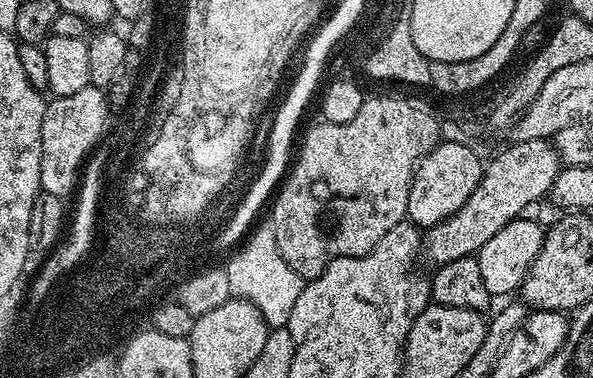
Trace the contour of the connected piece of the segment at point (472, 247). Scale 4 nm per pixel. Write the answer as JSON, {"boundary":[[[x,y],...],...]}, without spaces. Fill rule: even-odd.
{"boundary":[[[547,139],[522,141],[516,140],[512,142],[509,148],[504,148],[492,161],[484,164],[484,177],[478,182],[478,186],[474,190],[474,194],[470,194],[470,198],[466,198],[466,206],[462,206],[462,210],[458,210],[450,218],[446,218],[441,224],[435,224],[433,228],[427,229],[426,239],[422,244],[422,252],[432,266],[439,266],[446,262],[455,262],[458,258],[466,258],[467,256],[475,256],[482,246],[486,246],[486,242],[490,242],[490,238],[494,238],[494,234],[498,234],[498,230],[502,230],[502,226],[506,226],[512,220],[523,217],[524,212],[531,206],[535,200],[540,200],[551,193],[554,186],[554,178],[558,178],[562,161],[559,152]]]}

